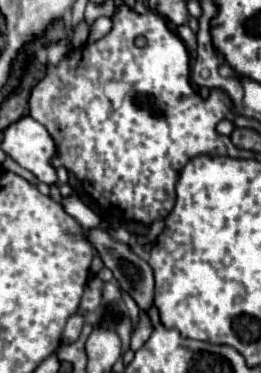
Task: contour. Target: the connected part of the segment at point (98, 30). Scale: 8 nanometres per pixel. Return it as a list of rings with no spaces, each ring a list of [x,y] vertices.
[[[99,17],[99,19],[91,25],[91,31],[89,31],[89,39],[87,39],[87,43],[95,43],[95,41],[99,41],[101,37],[105,37],[105,35],[111,31],[111,27],[113,27],[111,17]]]

